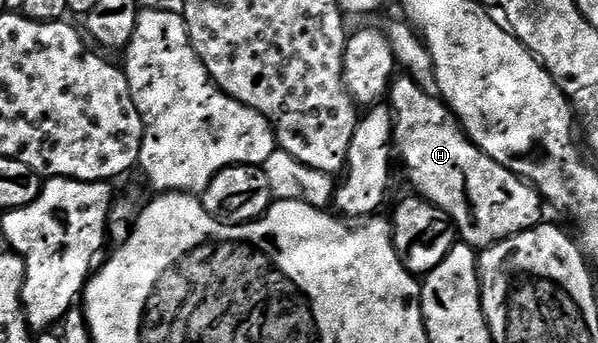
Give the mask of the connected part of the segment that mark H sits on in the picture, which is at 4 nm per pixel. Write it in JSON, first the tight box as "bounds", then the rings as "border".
{"bounds":[390,74,546,250],"border":[[[404,74],[393,79],[390,85],[390,107],[394,117],[394,144],[398,156],[404,159],[408,180],[423,199],[441,208],[456,223],[459,239],[470,247],[483,250],[491,244],[502,242],[514,234],[522,234],[545,219],[546,201],[534,184],[516,176],[506,166],[494,162],[480,147],[468,139],[452,114],[452,109],[440,98],[431,96],[418,86],[418,82]]]}

